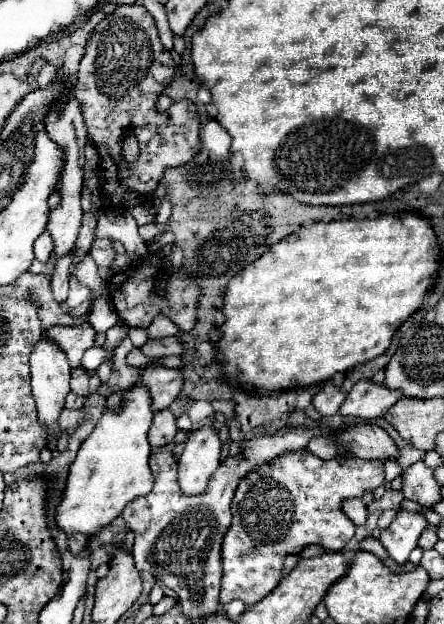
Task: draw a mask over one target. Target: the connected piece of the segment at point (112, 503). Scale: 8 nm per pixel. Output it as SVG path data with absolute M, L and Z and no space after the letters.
M131 386L125 390L121 412L103 412L97 426L77 452L67 478L65 496L57 508L57 524L65 534L83 532L95 536L101 528L111 524L129 502L151 490L151 446L147 442L147 432L153 414L147 386Z

